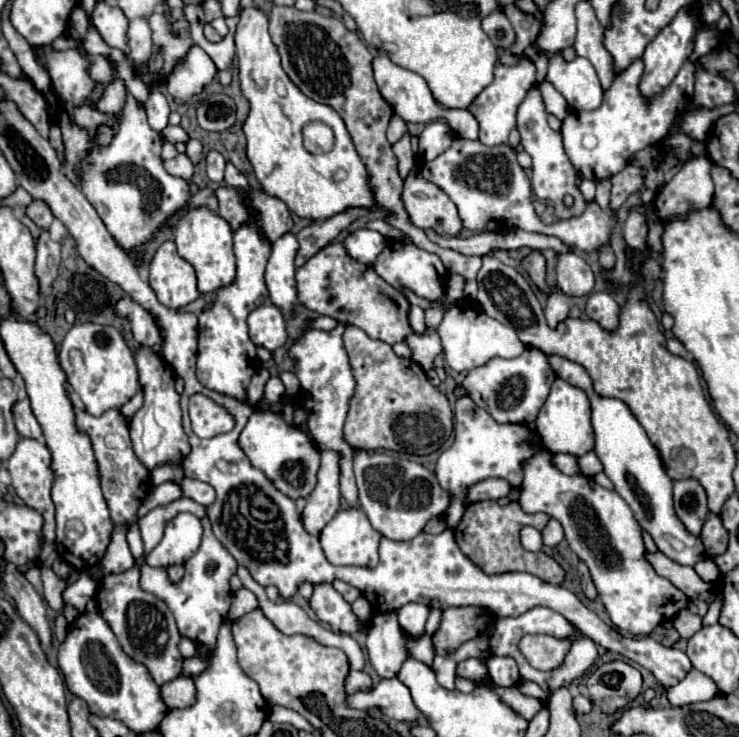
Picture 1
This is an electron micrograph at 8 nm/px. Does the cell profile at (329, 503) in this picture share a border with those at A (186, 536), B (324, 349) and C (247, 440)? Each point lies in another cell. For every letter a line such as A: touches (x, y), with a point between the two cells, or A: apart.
A: apart
B: touches (339, 466)
C: touches (316, 472)

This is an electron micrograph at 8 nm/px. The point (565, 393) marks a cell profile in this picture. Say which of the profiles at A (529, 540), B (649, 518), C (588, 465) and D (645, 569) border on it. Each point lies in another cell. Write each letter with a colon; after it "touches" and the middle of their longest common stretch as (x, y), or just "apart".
A: apart
B: touches (589, 406)
C: touches (584, 453)
D: touches (544, 448)

